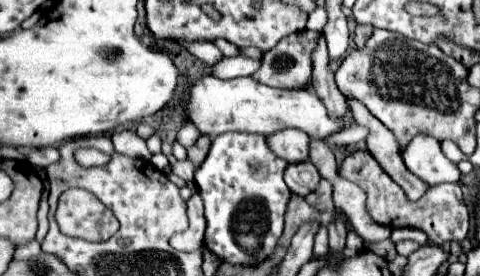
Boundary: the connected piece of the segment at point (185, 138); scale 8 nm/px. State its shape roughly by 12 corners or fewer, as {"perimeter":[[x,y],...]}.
{"perimeter":[[189,122],[179,130],[177,142],[185,148],[193,146],[199,132]]}

